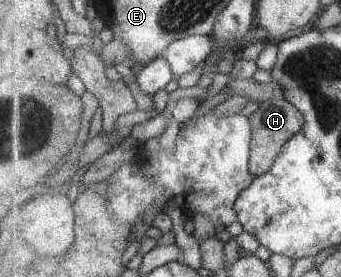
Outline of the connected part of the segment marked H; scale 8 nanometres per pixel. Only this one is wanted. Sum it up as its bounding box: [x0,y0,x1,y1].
[250,97,305,177]

